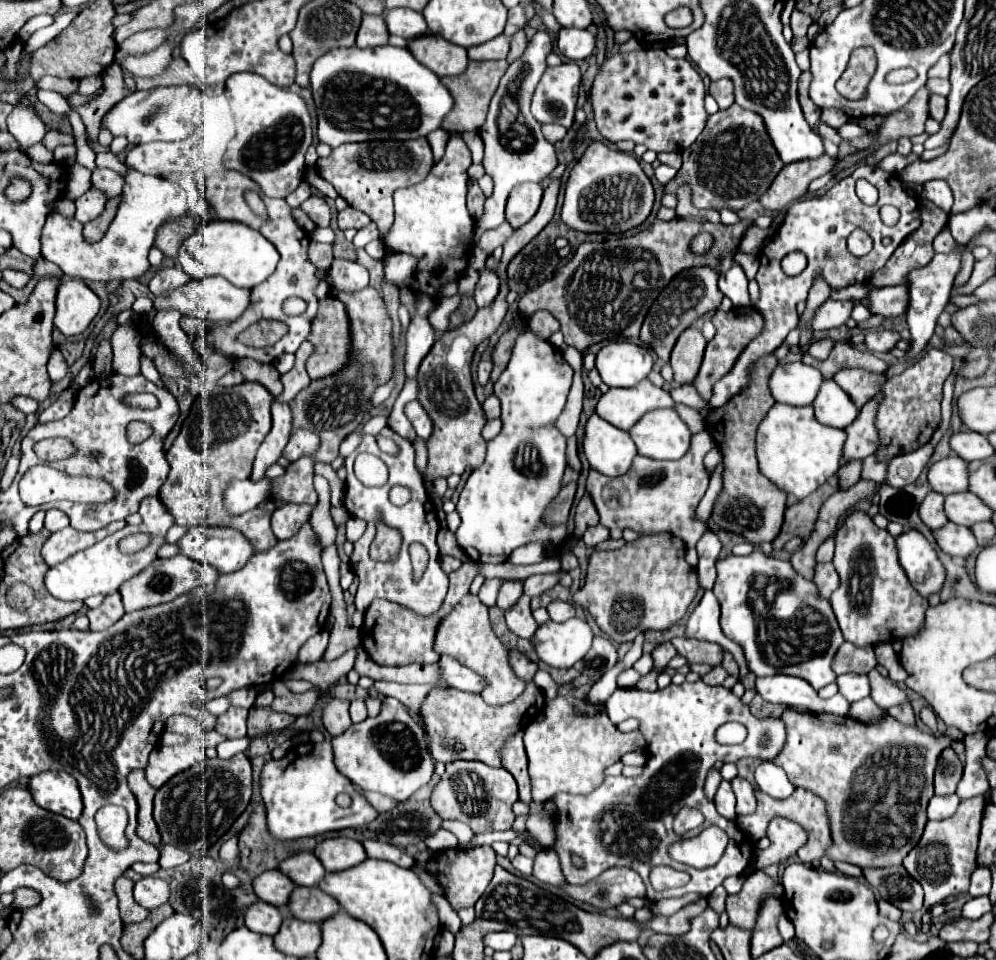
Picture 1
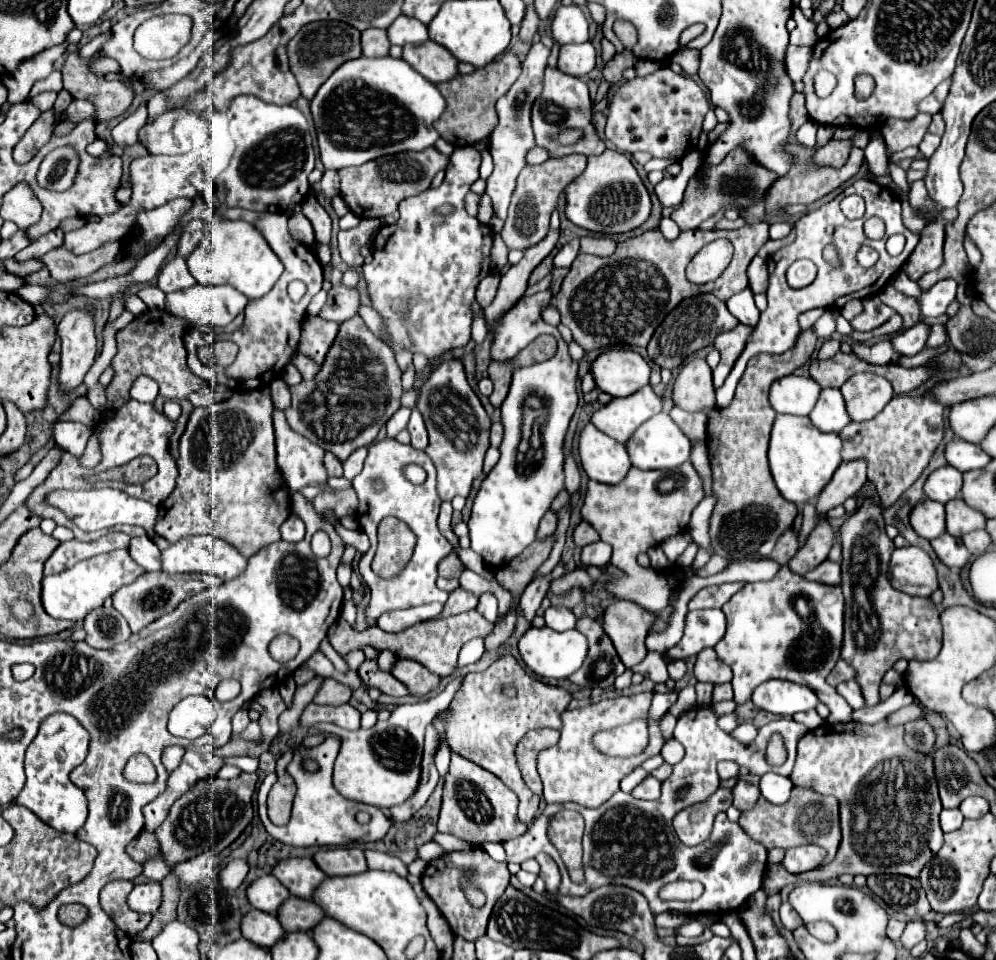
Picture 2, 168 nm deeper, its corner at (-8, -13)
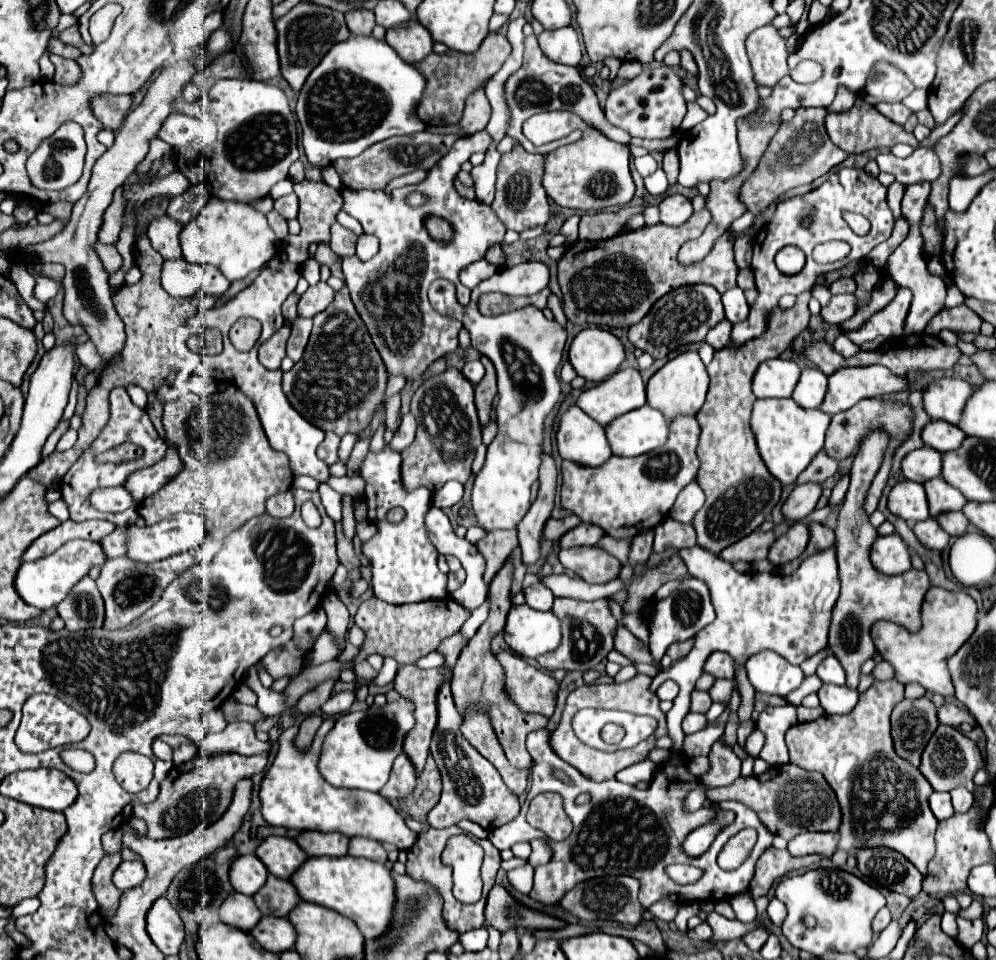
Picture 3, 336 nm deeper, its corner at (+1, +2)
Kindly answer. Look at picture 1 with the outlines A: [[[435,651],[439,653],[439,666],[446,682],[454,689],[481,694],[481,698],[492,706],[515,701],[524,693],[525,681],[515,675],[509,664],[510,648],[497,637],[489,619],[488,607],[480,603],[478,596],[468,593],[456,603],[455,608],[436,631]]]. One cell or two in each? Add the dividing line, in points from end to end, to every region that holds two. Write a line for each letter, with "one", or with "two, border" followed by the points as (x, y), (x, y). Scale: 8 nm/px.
A: two, border (440, 656), (443, 653), (450, 654), (480, 674), (487, 683), (481, 690), (481, 693)

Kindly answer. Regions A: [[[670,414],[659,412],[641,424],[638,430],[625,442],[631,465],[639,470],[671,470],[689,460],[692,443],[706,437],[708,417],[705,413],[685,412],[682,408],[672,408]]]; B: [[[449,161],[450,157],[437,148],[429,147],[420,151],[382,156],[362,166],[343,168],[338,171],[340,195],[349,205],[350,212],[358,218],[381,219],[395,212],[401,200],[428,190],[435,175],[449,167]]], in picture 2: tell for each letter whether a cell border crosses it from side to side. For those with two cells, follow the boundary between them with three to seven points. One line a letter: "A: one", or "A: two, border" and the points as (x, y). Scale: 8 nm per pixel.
A: two, border (670, 414), (669, 416), (691, 443)
B: one

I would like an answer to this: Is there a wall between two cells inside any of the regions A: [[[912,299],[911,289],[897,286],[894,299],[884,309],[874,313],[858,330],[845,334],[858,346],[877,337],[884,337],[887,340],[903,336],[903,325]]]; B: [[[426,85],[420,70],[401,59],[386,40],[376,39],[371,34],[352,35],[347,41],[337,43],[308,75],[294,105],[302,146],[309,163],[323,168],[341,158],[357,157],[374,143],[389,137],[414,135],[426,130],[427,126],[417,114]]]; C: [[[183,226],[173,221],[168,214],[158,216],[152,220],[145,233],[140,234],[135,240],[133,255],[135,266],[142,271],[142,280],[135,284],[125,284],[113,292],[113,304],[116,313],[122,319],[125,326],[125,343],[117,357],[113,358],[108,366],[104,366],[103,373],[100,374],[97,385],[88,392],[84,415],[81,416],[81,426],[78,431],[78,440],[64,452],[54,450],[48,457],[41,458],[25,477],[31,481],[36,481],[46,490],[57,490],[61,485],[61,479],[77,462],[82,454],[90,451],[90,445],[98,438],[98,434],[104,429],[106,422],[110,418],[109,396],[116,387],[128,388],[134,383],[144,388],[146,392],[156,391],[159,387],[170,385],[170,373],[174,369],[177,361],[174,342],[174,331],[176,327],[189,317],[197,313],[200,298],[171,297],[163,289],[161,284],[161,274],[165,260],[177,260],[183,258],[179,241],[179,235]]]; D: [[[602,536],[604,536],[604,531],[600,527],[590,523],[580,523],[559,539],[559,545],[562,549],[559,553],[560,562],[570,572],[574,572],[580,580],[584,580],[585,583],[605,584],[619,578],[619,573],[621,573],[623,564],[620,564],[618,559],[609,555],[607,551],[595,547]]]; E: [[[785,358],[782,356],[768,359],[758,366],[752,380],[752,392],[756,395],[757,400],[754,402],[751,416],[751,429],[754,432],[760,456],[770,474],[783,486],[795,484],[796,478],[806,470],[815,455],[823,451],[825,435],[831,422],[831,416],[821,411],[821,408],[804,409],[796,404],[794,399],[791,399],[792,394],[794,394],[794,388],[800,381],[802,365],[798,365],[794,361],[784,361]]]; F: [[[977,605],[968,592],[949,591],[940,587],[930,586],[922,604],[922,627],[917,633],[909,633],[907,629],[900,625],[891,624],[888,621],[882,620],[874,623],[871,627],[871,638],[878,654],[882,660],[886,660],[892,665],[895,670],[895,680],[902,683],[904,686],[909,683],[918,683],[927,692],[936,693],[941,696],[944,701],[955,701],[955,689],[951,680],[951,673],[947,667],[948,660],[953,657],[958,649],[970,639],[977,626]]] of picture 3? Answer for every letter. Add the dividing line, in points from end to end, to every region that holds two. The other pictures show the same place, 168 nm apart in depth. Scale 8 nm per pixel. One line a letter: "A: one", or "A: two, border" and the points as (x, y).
A: one
B: one
C: two, border (146, 232), (151, 246), (165, 259)
D: two, border (594, 546), (570, 547), (562, 551)
E: two, border (790, 398), (769, 397), (757, 399)
F: one

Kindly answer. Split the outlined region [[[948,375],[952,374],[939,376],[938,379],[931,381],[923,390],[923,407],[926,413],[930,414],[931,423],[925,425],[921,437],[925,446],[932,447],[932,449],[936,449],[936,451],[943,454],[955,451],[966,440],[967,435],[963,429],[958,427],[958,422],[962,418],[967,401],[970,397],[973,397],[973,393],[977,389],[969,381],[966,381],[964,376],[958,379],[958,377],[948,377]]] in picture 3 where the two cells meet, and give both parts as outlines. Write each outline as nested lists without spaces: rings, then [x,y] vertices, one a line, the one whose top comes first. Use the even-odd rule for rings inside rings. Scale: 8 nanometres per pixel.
[[[952,374],[939,376],[938,379],[934,379],[925,387],[923,390],[923,407],[926,413],[930,414],[931,420],[947,421],[951,425],[958,426],[966,403],[970,397],[973,397],[977,387],[966,381],[964,376],[958,379],[958,377],[948,377],[948,375]]]
[[[931,420],[931,423],[925,425],[921,433],[925,446],[932,447],[940,453],[955,451],[962,446],[966,440],[966,433],[957,425],[951,425],[947,421]]]

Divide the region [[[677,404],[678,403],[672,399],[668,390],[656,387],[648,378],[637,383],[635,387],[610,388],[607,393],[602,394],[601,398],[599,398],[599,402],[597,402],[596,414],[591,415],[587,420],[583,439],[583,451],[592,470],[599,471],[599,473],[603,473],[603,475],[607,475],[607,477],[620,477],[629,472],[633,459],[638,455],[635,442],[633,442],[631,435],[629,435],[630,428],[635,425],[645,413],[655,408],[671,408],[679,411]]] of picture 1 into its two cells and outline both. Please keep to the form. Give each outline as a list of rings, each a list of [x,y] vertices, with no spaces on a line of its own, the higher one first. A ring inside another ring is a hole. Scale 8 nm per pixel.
[[[648,378],[640,381],[635,387],[628,388],[610,388],[607,393],[602,394],[597,402],[596,414],[599,414],[601,419],[611,422],[614,427],[622,429],[624,431],[630,430],[630,428],[649,411],[655,408],[671,408],[677,409],[679,407],[674,399],[672,399],[668,390],[656,387]]]
[[[594,414],[587,420],[583,451],[592,470],[607,477],[620,477],[631,470],[637,447],[628,431]]]

